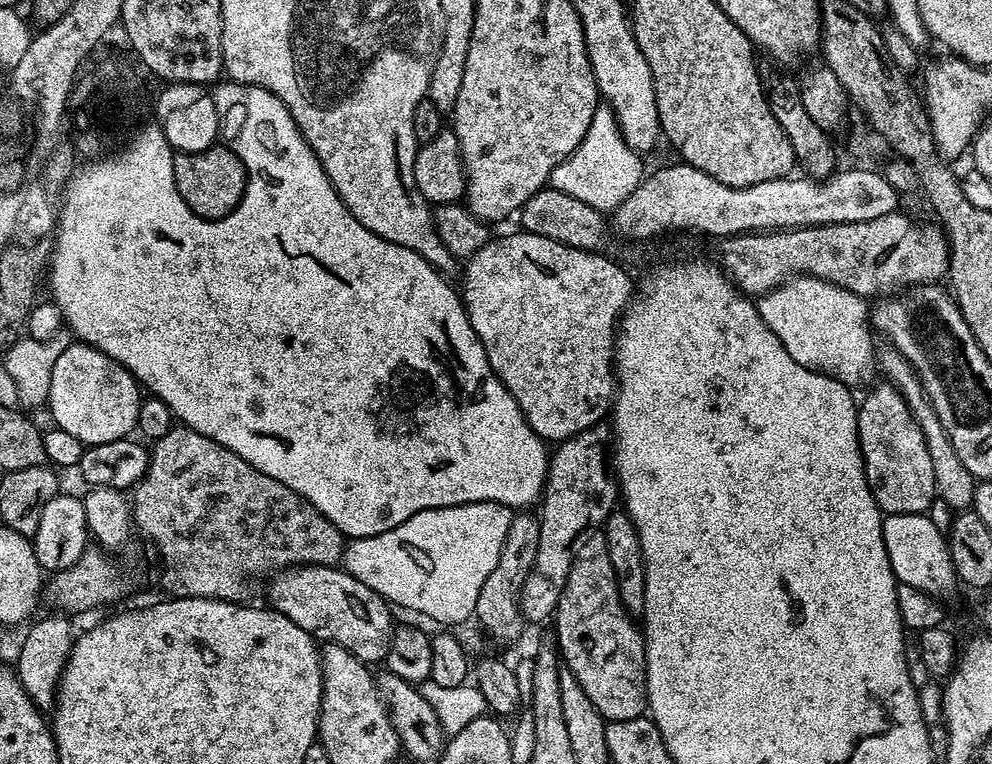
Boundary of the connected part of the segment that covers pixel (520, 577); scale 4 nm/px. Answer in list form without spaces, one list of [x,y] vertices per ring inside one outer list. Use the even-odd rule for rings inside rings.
[[[528,510],[517,511],[510,522],[510,530],[506,530],[506,542],[502,542],[502,554],[498,554],[498,566],[494,566],[486,582],[482,582],[474,620],[484,627],[484,632],[490,639],[497,640],[500,644],[508,644],[511,640],[518,639],[520,631],[526,627],[524,613],[520,611],[520,591],[536,561],[539,537],[539,515]]]

